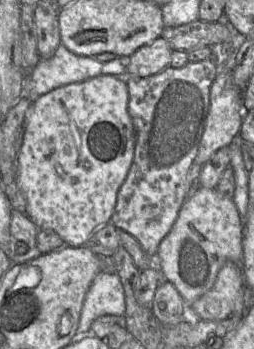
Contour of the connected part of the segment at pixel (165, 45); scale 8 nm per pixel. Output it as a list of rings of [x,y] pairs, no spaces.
[[[159,36],[129,56],[127,74],[148,77],[162,71],[170,65],[172,51],[169,43]]]

